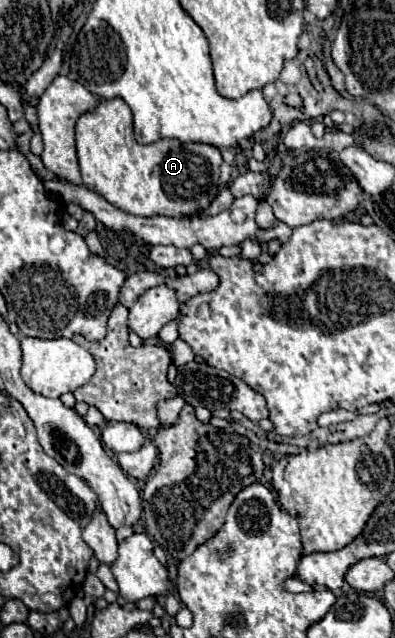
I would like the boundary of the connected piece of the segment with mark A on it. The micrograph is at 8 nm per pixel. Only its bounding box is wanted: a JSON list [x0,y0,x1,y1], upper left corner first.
[76,98,222,218]

